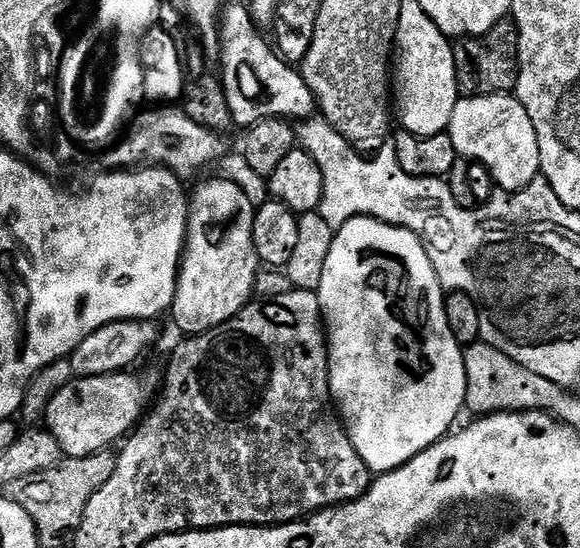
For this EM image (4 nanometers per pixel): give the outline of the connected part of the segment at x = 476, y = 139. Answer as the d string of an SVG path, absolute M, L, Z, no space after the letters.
M504 92L466 95L455 106L454 113L450 116L447 131L453 140L458 157L466 157L473 162L478 160L493 175L493 180L497 183L496 187L498 189L514 190L525 188L540 173L539 138L527 110L521 105L516 95Z

